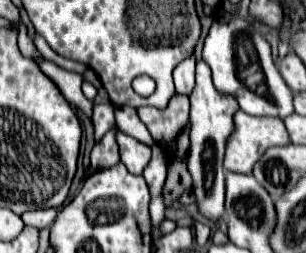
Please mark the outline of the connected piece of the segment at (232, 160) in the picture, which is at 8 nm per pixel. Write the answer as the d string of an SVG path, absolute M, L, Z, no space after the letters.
M241 110L233 114L235 132L225 146L225 170L251 174L253 164L269 146L289 144L289 136L281 118L249 116Z

